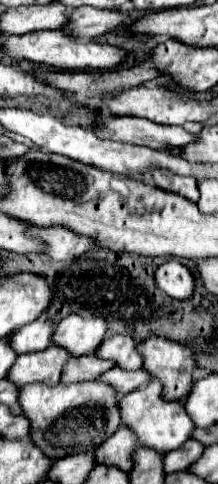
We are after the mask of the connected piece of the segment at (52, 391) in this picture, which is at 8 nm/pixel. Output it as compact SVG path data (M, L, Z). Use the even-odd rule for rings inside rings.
M95 379L79 383L43 385L31 383L21 387L19 393L23 415L31 421L31 437L43 453L51 459L61 459L75 453L95 453L121 425L121 409L117 403L117 391Z

